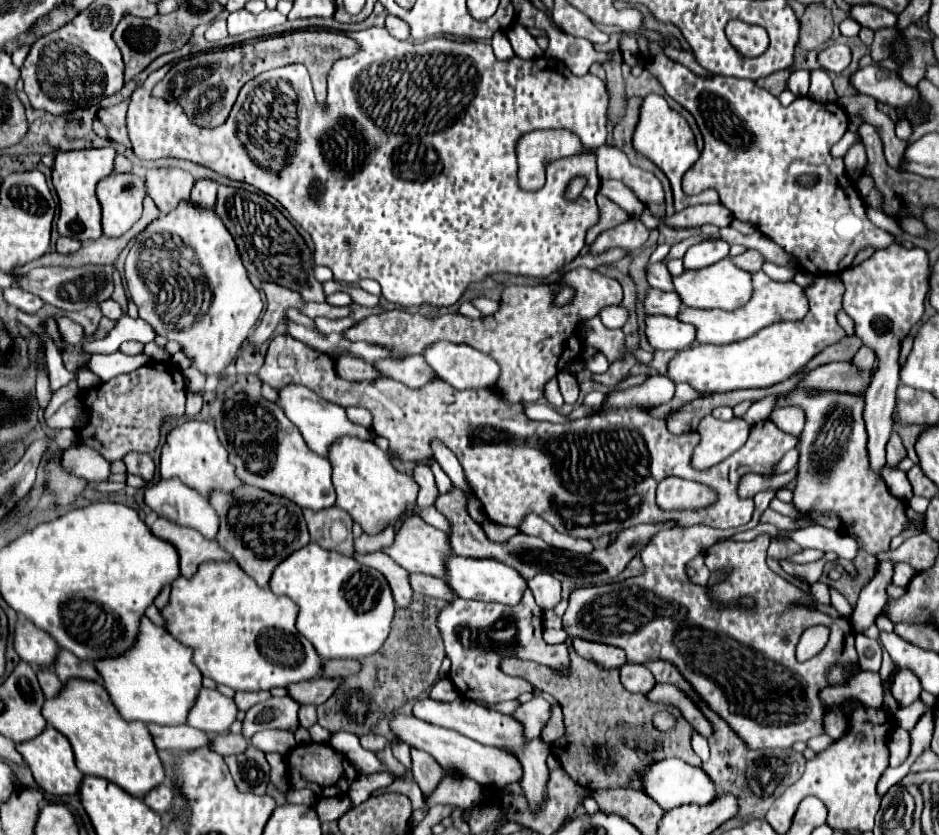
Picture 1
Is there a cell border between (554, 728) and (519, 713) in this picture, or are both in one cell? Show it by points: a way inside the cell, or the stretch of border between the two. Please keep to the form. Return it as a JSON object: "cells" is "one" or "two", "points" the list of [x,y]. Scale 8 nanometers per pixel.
{"cells":"two","points":[[541,737],[542,730],[544,729],[544,726],[546,725],[546,722],[548,721],[550,715],[551,706]]}

